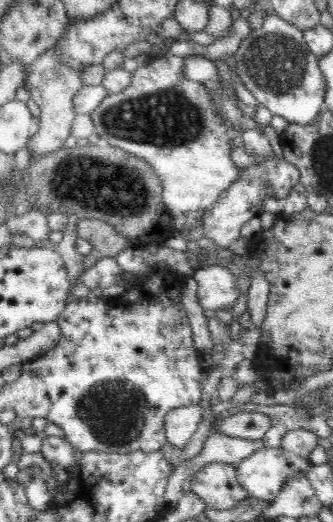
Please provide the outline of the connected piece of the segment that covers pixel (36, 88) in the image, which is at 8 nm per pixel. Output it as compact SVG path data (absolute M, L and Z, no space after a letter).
M48 49L26 68L28 80L26 90L30 92L31 99L40 108L40 122L33 130L28 144L26 144L31 157L53 153L64 146L66 138L70 135L72 122L77 115L74 113L74 107L72 107L72 98L78 92L81 92L82 88L85 88L81 72L82 69L74 69L68 67L68 65L62 65L60 59L56 57L54 49Z

